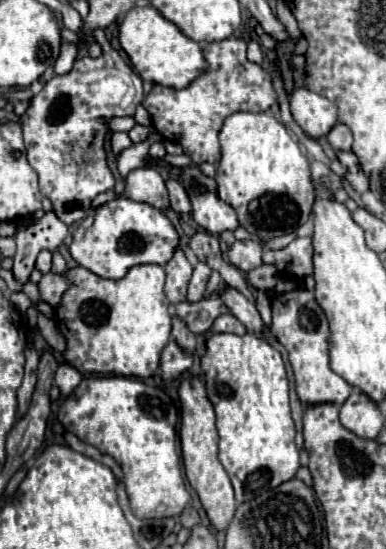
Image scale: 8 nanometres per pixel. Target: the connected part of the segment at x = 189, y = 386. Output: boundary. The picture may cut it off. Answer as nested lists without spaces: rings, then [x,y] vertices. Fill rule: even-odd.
[[[203,375],[197,377],[187,377],[181,381],[179,385],[179,399],[181,399],[181,431],[179,431],[179,439],[181,439],[181,449],[183,449],[183,463],[185,463],[185,473],[187,479],[191,483],[191,487],[197,491],[201,505],[205,507],[213,527],[217,531],[227,529],[233,515],[235,515],[235,497],[233,497],[233,485],[229,475],[225,473],[225,469],[221,467],[219,459],[217,459],[217,443],[219,443],[219,435],[217,435],[217,427],[215,427],[215,411],[213,405],[207,397],[205,391],[205,383],[203,383]]]

